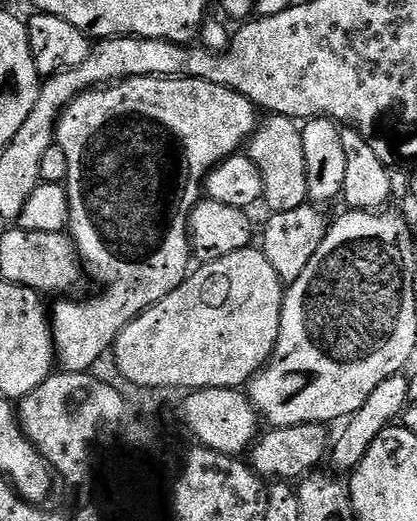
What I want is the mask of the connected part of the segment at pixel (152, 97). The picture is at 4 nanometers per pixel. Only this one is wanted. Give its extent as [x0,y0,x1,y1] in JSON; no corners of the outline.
[50,78,258,372]

